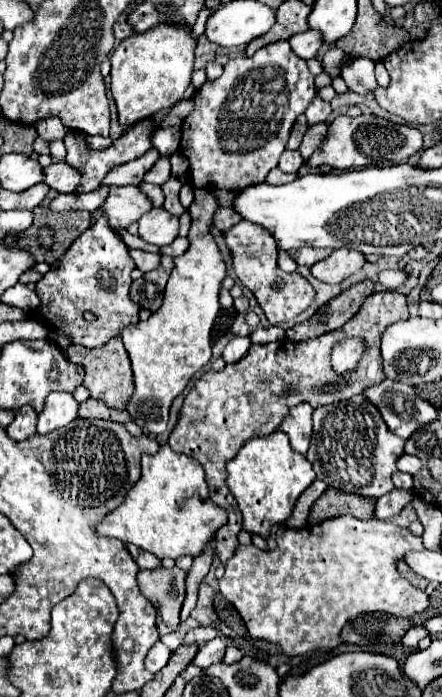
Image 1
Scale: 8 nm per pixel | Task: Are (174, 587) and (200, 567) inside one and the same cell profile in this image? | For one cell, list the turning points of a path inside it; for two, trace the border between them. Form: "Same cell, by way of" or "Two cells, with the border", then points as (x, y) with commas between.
Two cells, with the border (181, 622), (180, 611), (185, 599), (185, 580), (187, 577), (187, 572)

